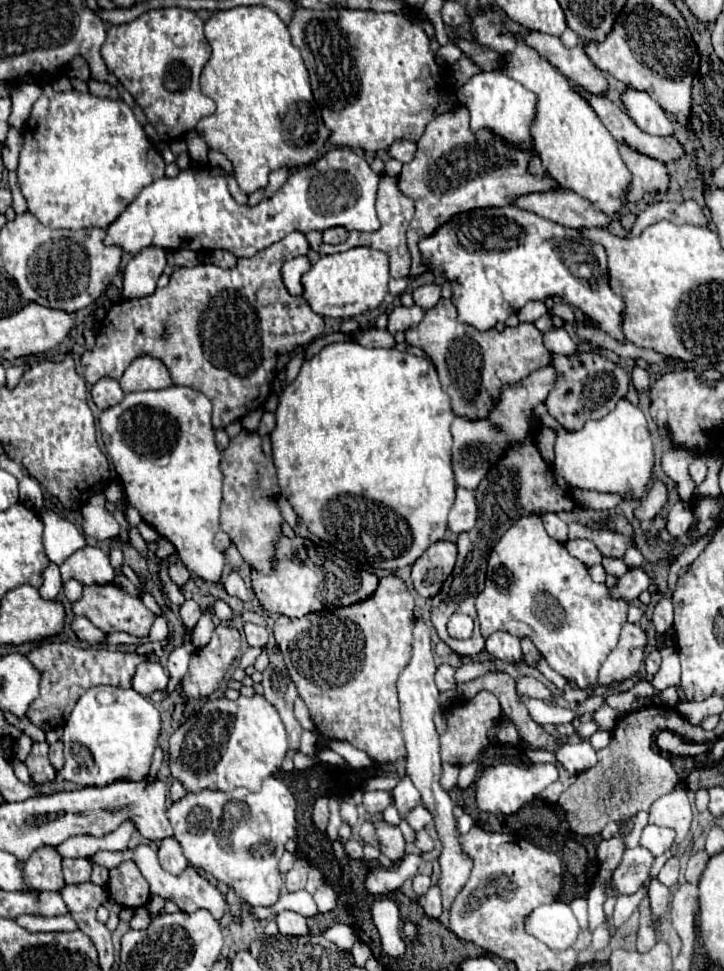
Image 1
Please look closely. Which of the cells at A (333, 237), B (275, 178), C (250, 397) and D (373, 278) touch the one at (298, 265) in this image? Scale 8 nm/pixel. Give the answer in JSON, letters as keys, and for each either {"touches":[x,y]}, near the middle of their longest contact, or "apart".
{"A":"apart","B":"apart","C":{"touches":[281,275]},"D":{"touches":[302,276]}}

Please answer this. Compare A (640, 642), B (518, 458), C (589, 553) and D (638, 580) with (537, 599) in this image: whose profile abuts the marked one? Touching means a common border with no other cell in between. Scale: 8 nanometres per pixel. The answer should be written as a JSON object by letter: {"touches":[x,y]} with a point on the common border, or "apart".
{"A":{"touches":[609,653]},"B":{"touches":[487,569]},"C":{"touches":[574,556]},"D":{"touches":[614,598]}}

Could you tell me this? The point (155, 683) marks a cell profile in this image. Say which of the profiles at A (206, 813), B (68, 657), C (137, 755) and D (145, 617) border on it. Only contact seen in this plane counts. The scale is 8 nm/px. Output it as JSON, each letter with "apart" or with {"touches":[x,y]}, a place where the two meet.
{"A":"apart","B":{"touches":[136,670]},"C":{"touches":[139,693]},"D":"apart"}

